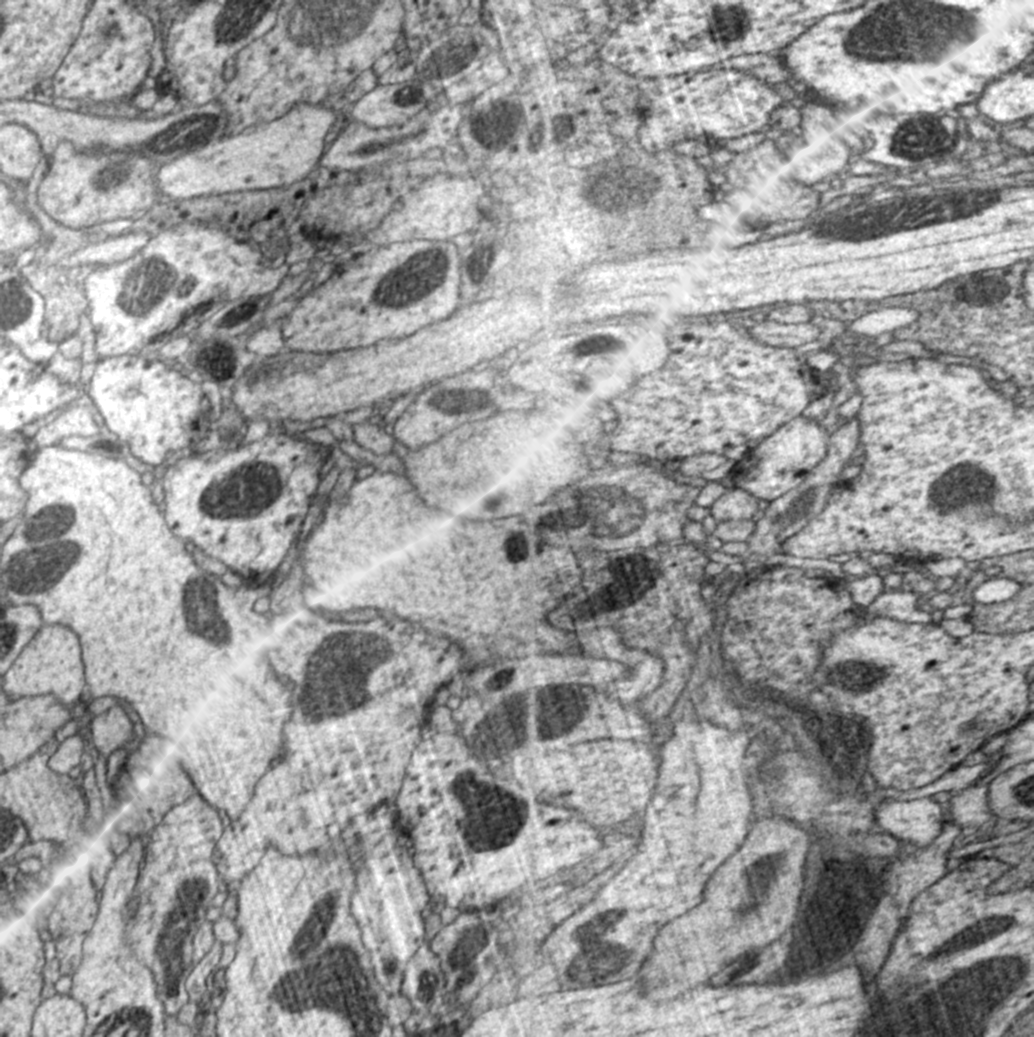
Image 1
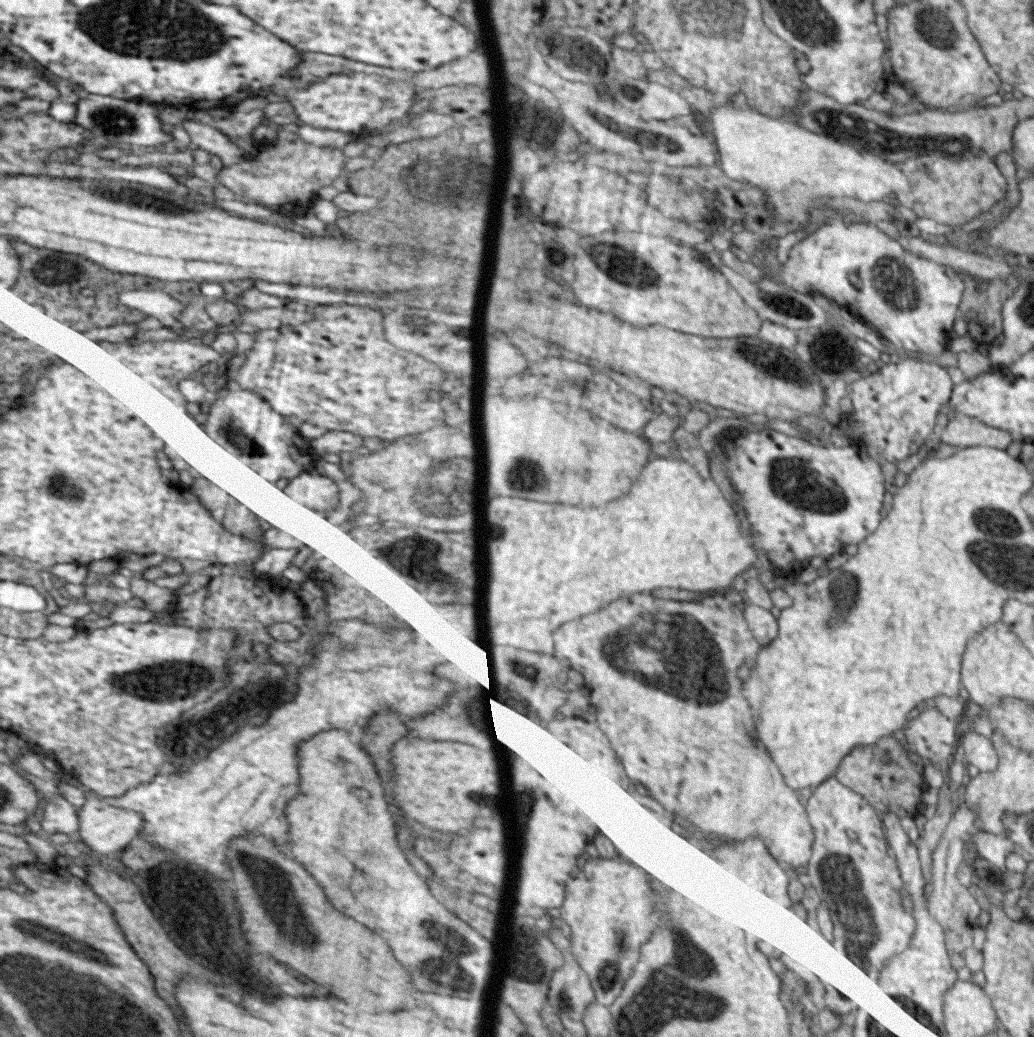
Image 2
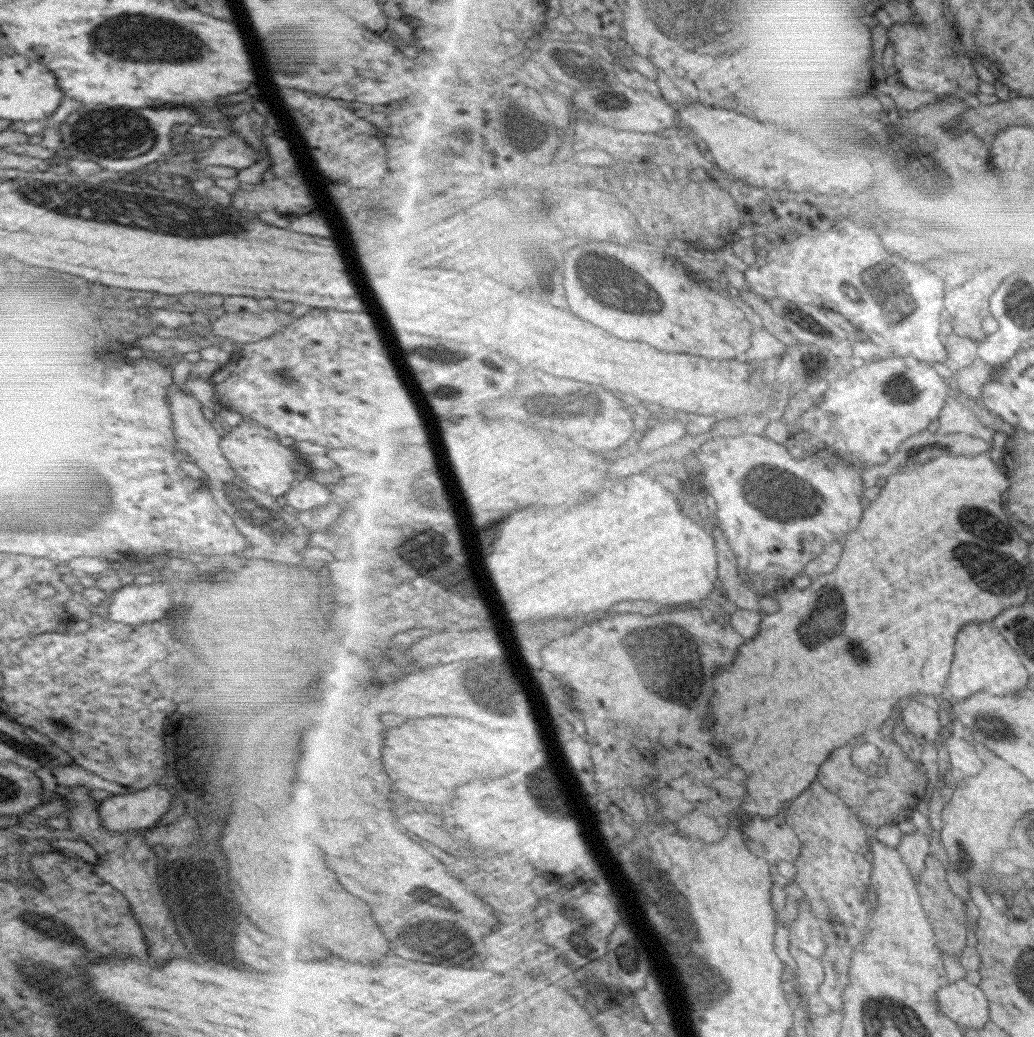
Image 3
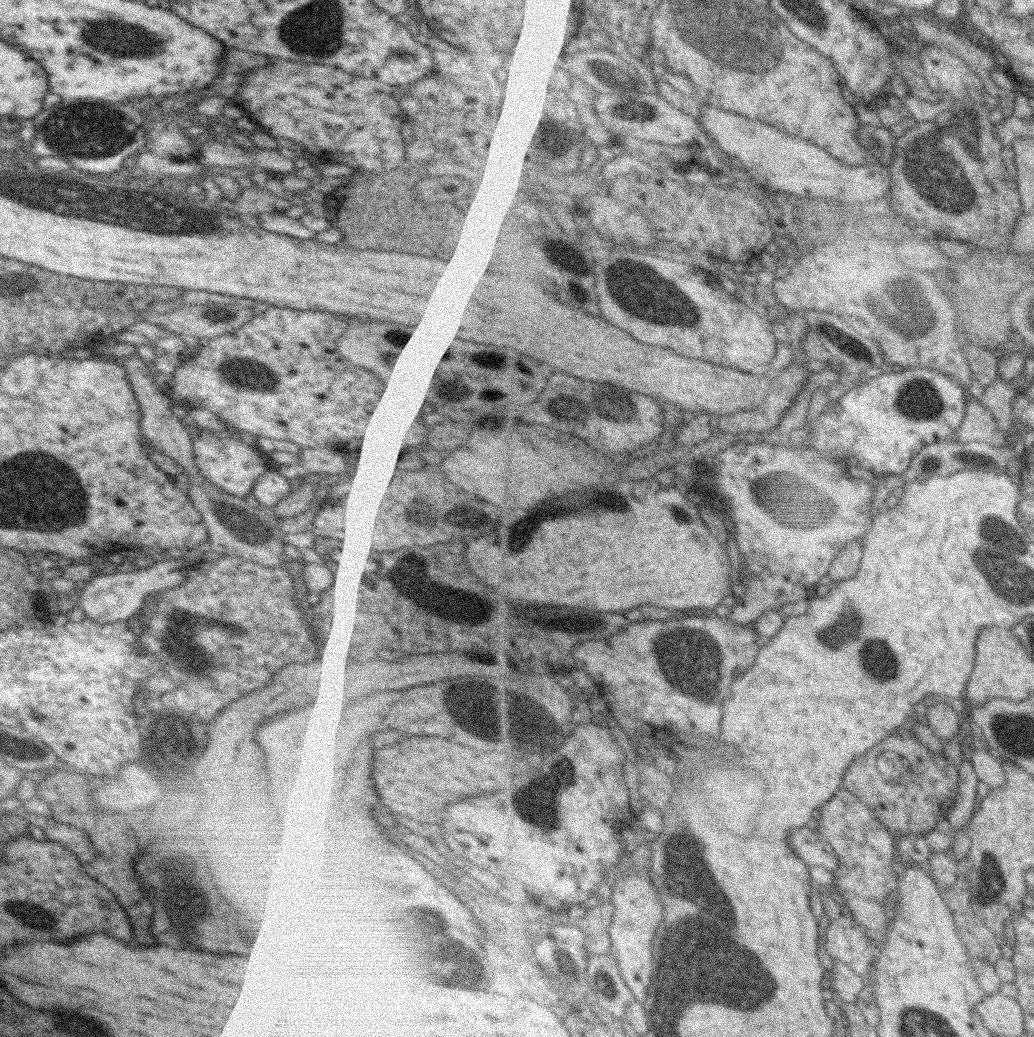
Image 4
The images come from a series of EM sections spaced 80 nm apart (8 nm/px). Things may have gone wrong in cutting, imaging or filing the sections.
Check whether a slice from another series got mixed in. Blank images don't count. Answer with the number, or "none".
none

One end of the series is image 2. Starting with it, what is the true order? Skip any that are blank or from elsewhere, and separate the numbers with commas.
2, 1, 3, 4

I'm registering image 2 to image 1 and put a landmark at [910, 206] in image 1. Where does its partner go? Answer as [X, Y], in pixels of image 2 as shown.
[131, 189]

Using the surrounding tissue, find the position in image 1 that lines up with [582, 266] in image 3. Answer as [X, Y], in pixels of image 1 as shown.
[446, 261]

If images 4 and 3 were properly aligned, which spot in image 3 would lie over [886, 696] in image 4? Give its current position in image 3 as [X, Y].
[861, 687]

